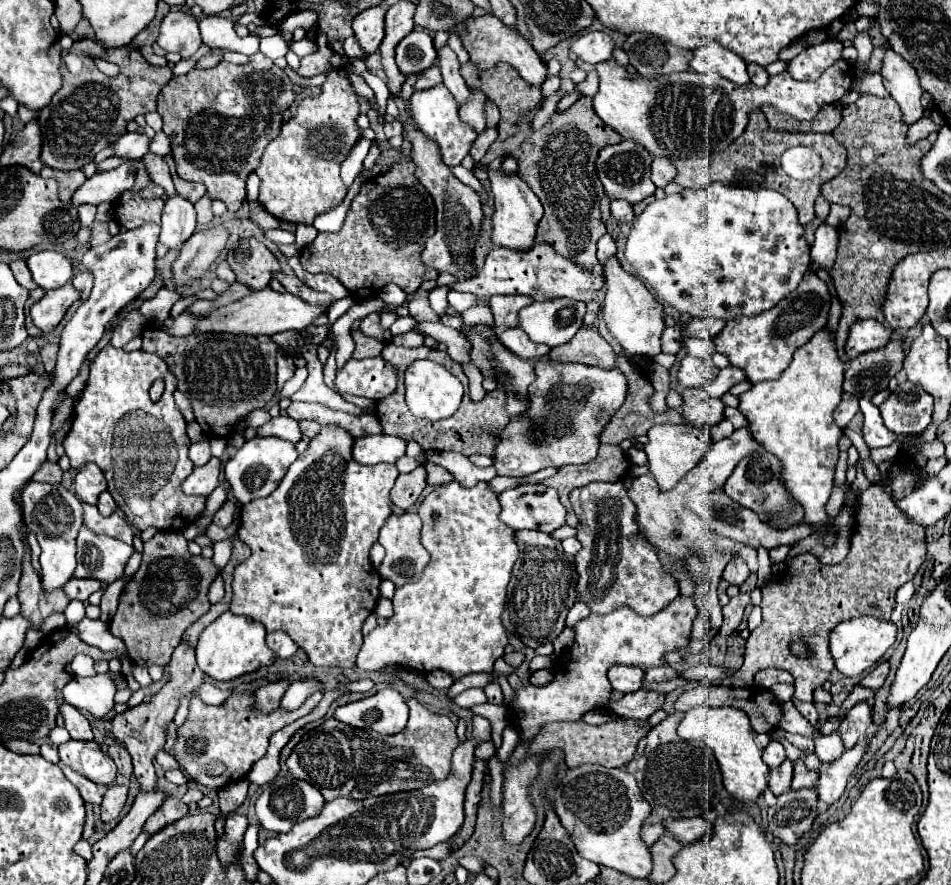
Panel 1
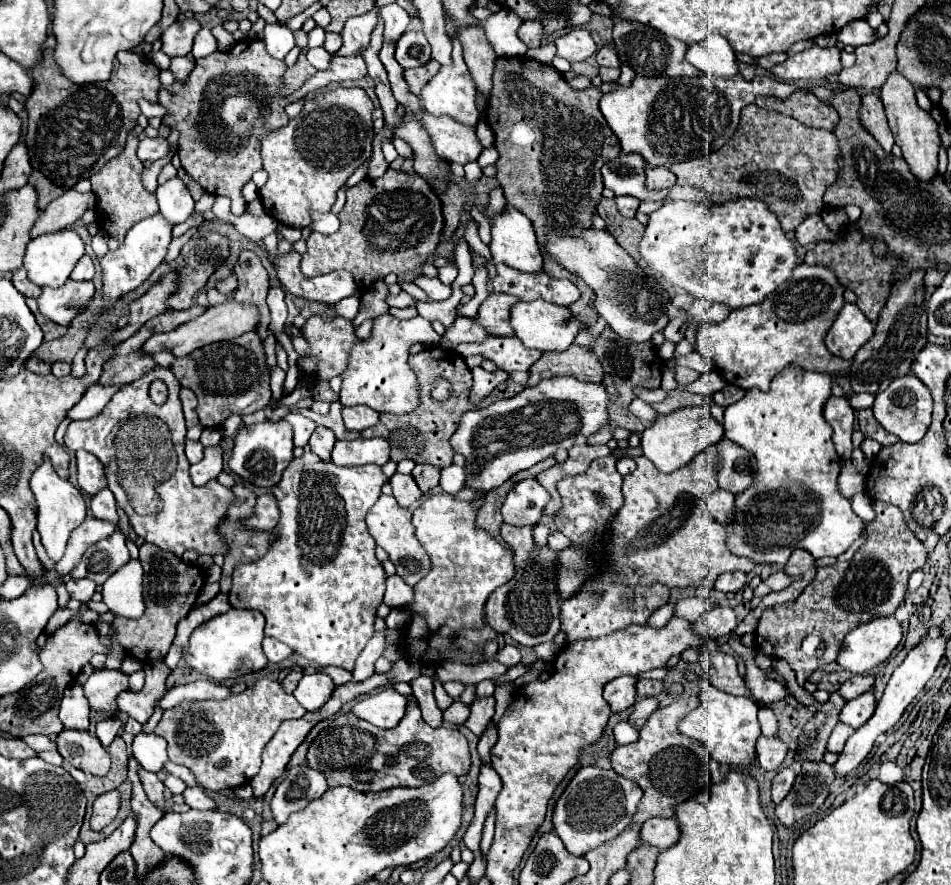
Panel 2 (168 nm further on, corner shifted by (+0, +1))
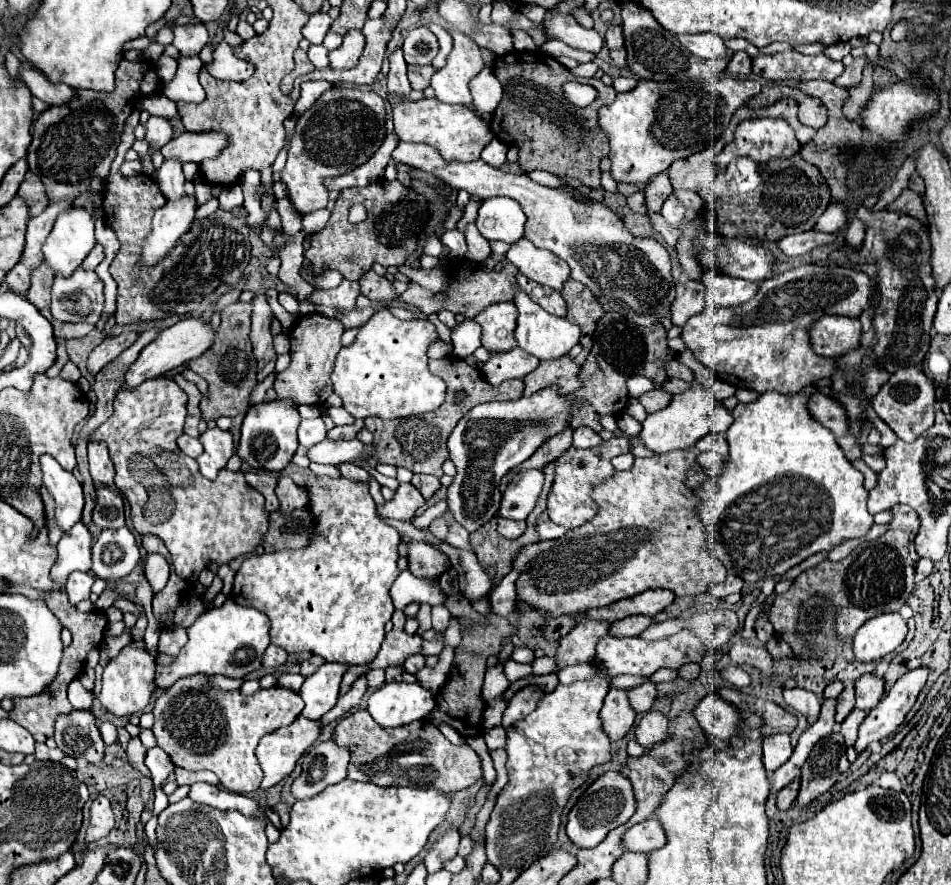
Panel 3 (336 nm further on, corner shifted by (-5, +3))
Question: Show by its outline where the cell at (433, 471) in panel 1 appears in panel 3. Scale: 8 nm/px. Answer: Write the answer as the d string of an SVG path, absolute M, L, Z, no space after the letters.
M414 474L412 478L412 484L422 492L422 496L428 500L442 484L440 484L440 478L436 476L428 476L428 474Z

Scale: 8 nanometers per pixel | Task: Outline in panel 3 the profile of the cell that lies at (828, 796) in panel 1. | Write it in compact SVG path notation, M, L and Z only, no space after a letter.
M918 666L896 680L888 694L882 696L880 704L866 714L858 730L858 740L854 744L858 754L864 752L870 742L888 738L904 722L908 710L914 706L920 690L924 688L926 678L928 670L924 666Z

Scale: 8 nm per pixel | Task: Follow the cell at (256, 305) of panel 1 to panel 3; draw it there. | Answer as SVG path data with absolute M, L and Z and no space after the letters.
M182 318L180 322L176 322L174 326L162 330L138 356L138 360L130 366L130 370L126 372L126 382L124 386L138 386L148 378L156 378L164 372L176 370L180 368L184 362L198 358L200 354L204 354L216 338L218 328L212 328L210 322L206 322L204 318Z

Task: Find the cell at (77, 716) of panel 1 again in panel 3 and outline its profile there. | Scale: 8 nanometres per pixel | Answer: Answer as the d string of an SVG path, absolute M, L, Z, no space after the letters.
M76 678L68 686L68 700L74 706L74 710L90 710L94 694L92 694L92 690L84 688L82 682Z

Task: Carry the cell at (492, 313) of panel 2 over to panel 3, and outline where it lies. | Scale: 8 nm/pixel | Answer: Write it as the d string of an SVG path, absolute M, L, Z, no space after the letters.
M496 302L474 316L474 320L482 326L482 346L488 352L510 350L516 346L516 314L514 302Z

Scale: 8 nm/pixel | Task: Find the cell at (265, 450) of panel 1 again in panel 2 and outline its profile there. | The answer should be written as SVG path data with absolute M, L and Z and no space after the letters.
M279 420L279 422L261 422L261 424L251 424L251 426L241 426L241 430L235 436L235 448L233 456L229 458L229 468L245 478L247 482L255 486L275 486L281 480L283 470L289 466L293 460L293 428L289 422Z

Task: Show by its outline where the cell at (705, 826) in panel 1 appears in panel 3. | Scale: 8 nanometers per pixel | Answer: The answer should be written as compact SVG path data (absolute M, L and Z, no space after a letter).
M656 818L644 820L642 824L634 824L624 834L624 846L632 852L652 852L666 844L666 832L662 830L662 824Z

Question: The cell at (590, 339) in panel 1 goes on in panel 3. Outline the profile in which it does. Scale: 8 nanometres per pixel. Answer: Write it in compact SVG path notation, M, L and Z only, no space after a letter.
M568 354L558 358L558 360L542 360L534 372L530 372L524 378L524 396L534 394L540 388L558 384L562 394L570 394L582 388L582 378L580 378L580 364L576 364L574 358Z

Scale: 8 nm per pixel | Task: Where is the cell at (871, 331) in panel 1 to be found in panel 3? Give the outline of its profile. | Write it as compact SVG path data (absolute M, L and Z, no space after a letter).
M824 316L810 328L812 348L820 356L842 356L860 346L862 324L858 318Z

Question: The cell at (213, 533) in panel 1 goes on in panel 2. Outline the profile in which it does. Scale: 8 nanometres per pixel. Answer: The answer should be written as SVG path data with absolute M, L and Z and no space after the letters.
M263 494L257 498L257 506L255 506L255 516L249 520L241 520L247 528L255 528L255 530L271 530L277 526L279 522L279 508L277 508L277 500L271 494Z

